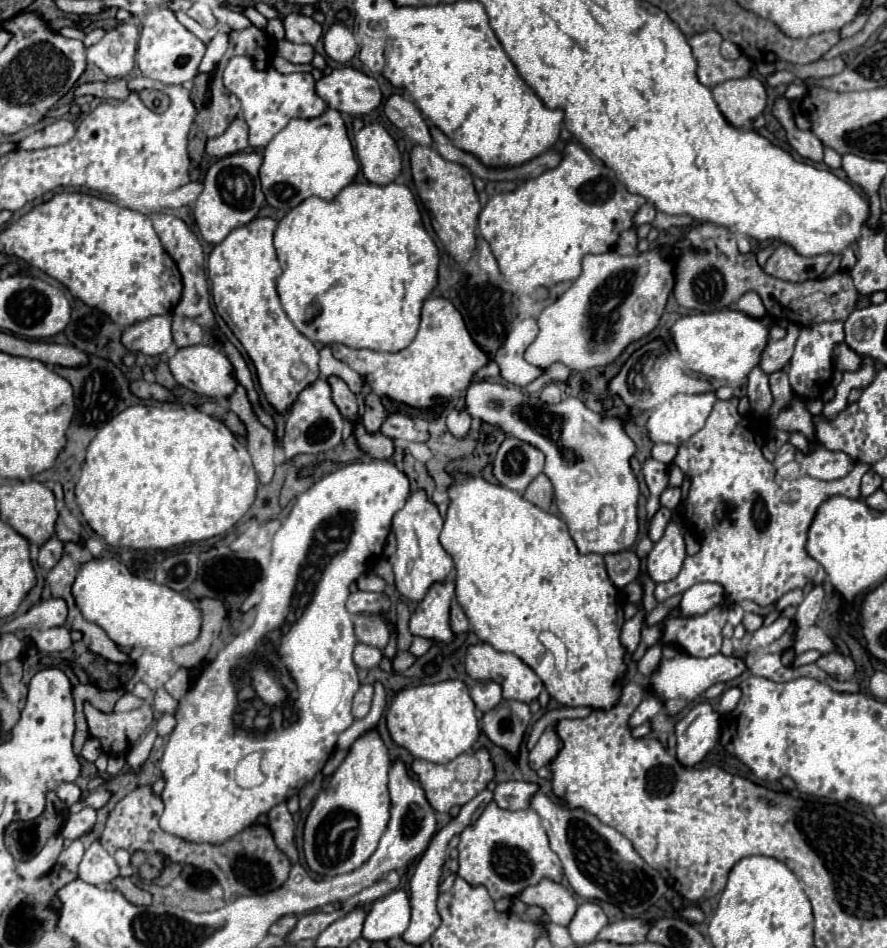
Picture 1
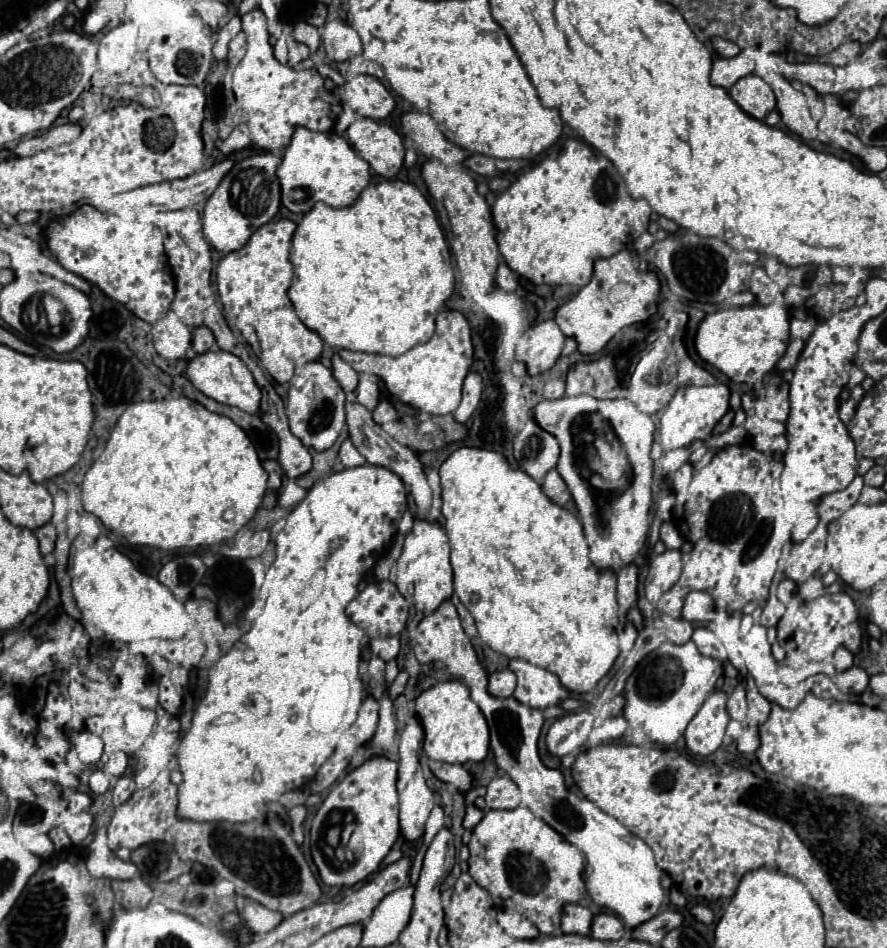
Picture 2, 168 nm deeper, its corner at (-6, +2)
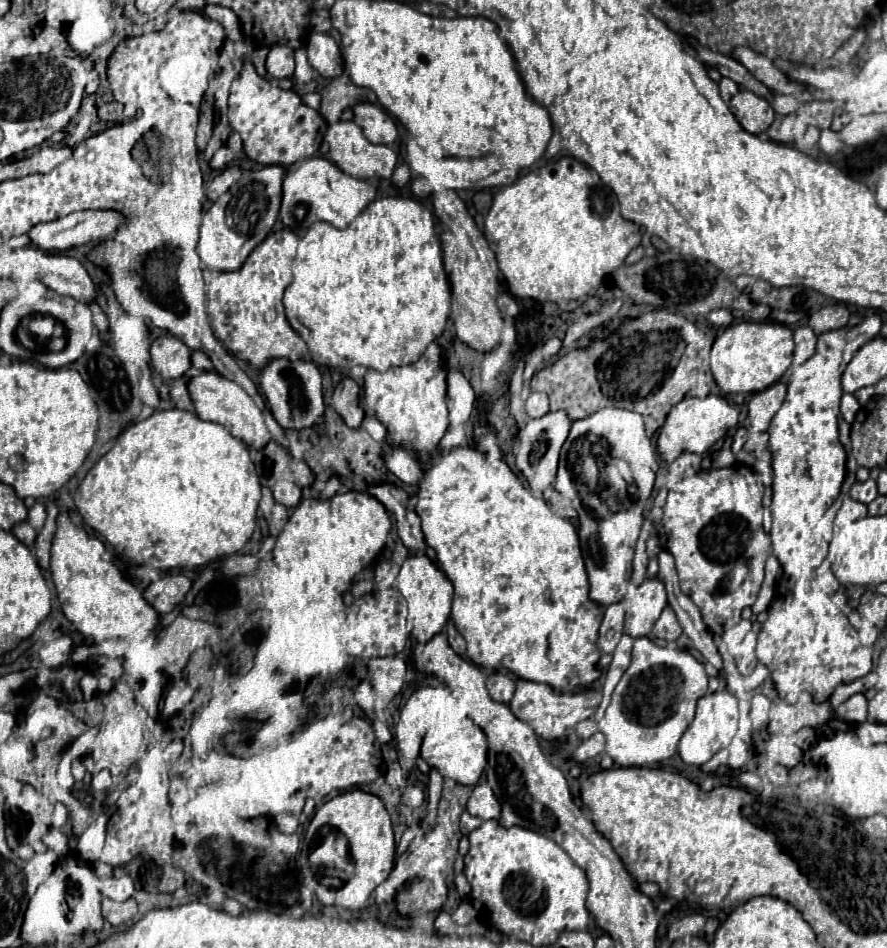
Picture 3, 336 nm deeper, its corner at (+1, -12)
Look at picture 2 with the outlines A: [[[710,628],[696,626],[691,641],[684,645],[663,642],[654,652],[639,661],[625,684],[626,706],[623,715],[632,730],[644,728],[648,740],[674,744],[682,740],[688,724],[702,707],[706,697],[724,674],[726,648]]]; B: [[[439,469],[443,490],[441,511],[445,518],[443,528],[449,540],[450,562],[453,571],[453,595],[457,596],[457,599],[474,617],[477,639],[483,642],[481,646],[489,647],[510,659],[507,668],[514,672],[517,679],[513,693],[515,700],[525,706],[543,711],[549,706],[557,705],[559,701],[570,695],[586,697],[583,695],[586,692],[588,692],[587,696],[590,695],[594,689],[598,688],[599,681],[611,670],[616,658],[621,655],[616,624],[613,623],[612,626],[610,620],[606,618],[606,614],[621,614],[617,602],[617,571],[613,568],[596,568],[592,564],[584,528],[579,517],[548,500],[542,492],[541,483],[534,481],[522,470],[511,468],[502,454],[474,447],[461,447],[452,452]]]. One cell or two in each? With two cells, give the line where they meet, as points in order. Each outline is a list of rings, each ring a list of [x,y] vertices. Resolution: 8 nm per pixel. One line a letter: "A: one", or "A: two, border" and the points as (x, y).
A: two, border (690, 641), (701, 653), (714, 657), (721, 662)
B: two, border (510, 659), (512, 657), (522, 657), (551, 671), (570, 694)

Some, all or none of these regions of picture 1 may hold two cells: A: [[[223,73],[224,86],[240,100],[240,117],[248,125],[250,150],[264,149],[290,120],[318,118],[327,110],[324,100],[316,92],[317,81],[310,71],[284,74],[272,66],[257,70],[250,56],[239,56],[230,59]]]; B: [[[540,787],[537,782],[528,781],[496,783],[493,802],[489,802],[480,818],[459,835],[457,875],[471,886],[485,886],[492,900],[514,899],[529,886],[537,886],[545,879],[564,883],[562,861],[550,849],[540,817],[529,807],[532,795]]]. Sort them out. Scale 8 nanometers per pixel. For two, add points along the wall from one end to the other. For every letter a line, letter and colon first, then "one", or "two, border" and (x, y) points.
A: one
B: two, border (493, 802), (505, 809), (514, 810), (528, 807)

